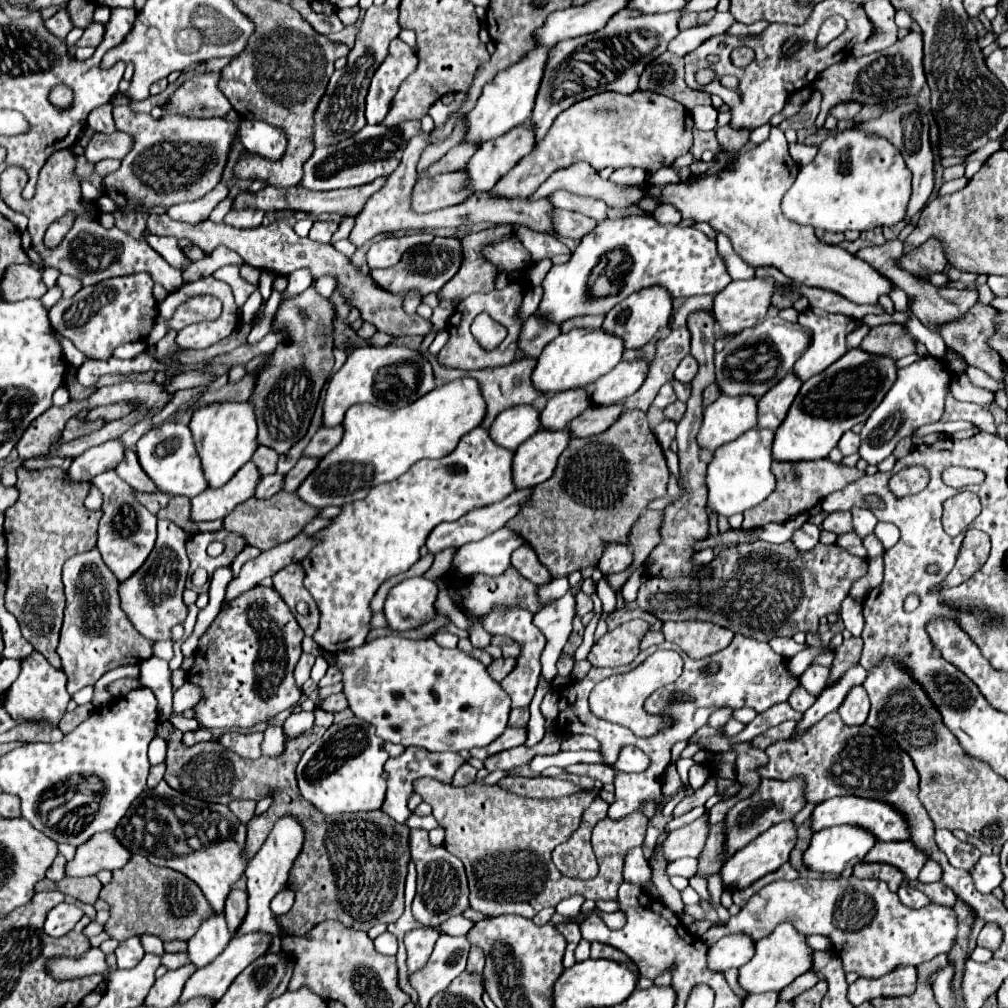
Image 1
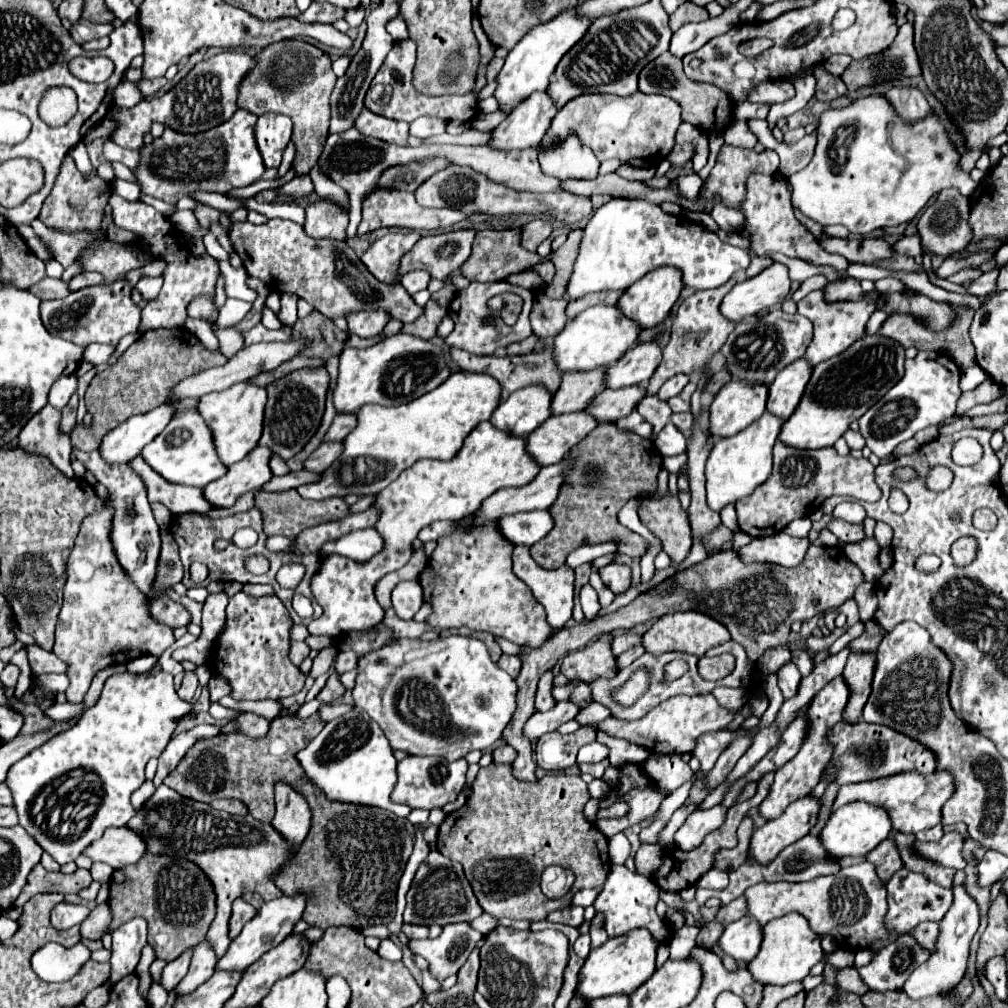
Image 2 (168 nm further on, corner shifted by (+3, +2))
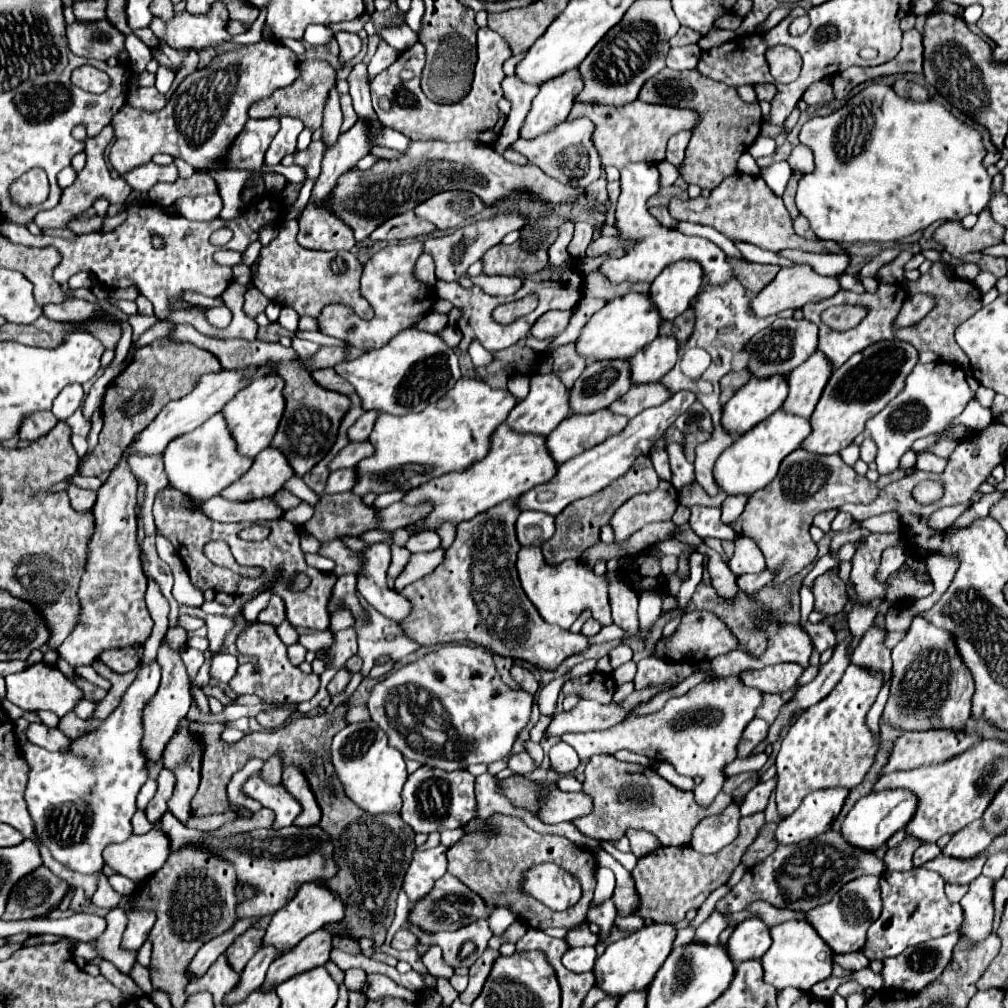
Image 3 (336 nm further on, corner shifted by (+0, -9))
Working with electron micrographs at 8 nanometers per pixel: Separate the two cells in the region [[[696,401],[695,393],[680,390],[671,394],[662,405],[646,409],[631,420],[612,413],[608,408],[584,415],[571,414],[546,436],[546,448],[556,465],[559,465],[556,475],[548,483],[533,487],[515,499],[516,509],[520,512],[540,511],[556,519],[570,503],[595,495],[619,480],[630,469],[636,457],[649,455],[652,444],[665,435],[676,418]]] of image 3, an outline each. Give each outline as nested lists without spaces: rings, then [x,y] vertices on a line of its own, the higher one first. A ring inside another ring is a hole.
[[[680,390],[678,393],[671,394],[671,397],[662,405],[642,411],[640,415],[629,420],[624,431],[559,465],[556,475],[548,483],[533,487],[515,499],[516,509],[519,509],[520,512],[540,511],[552,515],[556,519],[570,503],[595,495],[598,491],[604,490],[607,485],[619,480],[630,469],[636,457],[649,455],[652,444],[660,436],[665,435],[676,422],[676,418],[683,415],[696,401],[695,393]]]
[[[608,408],[584,415],[571,414],[546,436],[546,448],[556,465],[562,465],[618,435],[628,426],[628,422],[629,419],[612,413]]]

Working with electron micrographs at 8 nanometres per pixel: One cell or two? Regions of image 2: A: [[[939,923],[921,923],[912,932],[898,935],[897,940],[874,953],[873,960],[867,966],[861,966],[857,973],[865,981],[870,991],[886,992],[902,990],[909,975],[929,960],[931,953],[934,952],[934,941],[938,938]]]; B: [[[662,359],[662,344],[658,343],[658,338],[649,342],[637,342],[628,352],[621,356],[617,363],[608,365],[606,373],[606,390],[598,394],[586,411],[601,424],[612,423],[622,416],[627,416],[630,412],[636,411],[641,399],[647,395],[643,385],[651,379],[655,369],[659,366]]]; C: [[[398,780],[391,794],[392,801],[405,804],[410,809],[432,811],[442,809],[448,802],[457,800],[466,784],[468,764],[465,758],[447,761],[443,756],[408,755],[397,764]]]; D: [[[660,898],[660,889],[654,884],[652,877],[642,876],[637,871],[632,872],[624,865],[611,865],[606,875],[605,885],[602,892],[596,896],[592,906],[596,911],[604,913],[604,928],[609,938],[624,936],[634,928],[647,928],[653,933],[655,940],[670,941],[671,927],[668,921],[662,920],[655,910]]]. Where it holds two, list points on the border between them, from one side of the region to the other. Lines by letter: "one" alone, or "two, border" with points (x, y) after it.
A: two, border (907, 934), (911, 934), (930, 953)
B: two, border (642, 386), (635, 384), (615, 388), (606, 387)
C: one
D: one

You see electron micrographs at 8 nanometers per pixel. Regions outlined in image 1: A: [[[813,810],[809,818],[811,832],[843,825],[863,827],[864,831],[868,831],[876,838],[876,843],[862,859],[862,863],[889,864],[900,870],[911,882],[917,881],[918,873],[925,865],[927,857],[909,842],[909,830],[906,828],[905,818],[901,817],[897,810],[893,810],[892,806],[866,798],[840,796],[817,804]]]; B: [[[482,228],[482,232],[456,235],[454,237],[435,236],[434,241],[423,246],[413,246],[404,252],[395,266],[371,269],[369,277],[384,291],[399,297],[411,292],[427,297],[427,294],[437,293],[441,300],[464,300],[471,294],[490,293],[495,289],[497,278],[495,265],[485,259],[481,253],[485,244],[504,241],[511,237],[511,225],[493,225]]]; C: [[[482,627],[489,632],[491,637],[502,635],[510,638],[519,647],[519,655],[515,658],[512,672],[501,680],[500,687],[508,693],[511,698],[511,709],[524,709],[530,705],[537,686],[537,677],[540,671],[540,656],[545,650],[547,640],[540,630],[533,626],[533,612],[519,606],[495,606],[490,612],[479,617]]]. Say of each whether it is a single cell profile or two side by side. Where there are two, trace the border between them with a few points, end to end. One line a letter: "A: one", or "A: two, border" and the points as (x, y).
A: two, border (908, 839), (892, 840), (876, 841)
B: two, border (459, 236), (462, 255), (459, 268), (438, 293)
C: one

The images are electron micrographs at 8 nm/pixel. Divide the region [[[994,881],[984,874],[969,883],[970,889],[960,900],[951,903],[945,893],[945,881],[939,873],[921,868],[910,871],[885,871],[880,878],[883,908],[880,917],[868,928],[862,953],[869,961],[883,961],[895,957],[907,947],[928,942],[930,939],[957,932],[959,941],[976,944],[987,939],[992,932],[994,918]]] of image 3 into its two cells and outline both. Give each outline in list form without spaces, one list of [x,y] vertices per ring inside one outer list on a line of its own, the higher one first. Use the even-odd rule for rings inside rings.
[[[921,868],[910,871],[885,871],[880,878],[883,908],[880,917],[868,928],[862,953],[869,961],[883,961],[895,957],[907,947],[928,942],[959,931],[963,923],[960,903],[951,903],[945,893],[945,881],[939,873]]]
[[[984,874],[969,883],[970,889],[960,900],[963,909],[963,923],[960,924],[959,941],[967,940],[976,944],[987,939],[992,932],[994,918],[993,886],[994,881]]]

